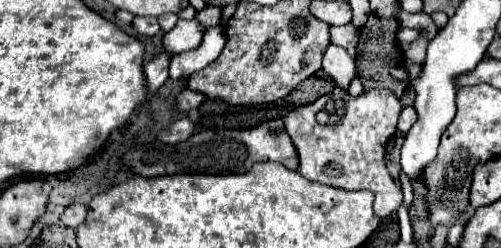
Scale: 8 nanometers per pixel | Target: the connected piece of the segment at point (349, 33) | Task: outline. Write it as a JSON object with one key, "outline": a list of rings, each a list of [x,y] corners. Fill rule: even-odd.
{"outline":[[[352,24],[344,26],[330,26],[330,42],[336,46],[344,46],[350,54],[356,54],[356,44],[358,44],[358,28]]]}

